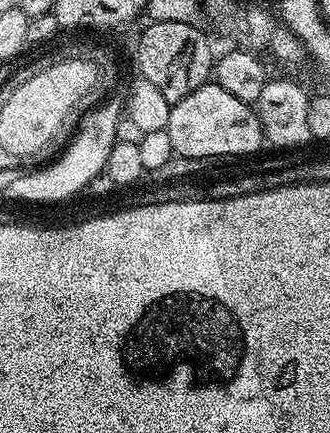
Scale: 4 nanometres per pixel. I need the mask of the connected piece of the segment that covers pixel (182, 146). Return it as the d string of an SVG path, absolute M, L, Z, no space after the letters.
M216 84L201 86L191 96L183 96L183 100L172 103L169 107L168 132L171 136L171 148L174 155L185 158L225 158L228 154L253 154L263 146L261 121L257 119L256 109L243 100L235 100L231 92L223 92Z

